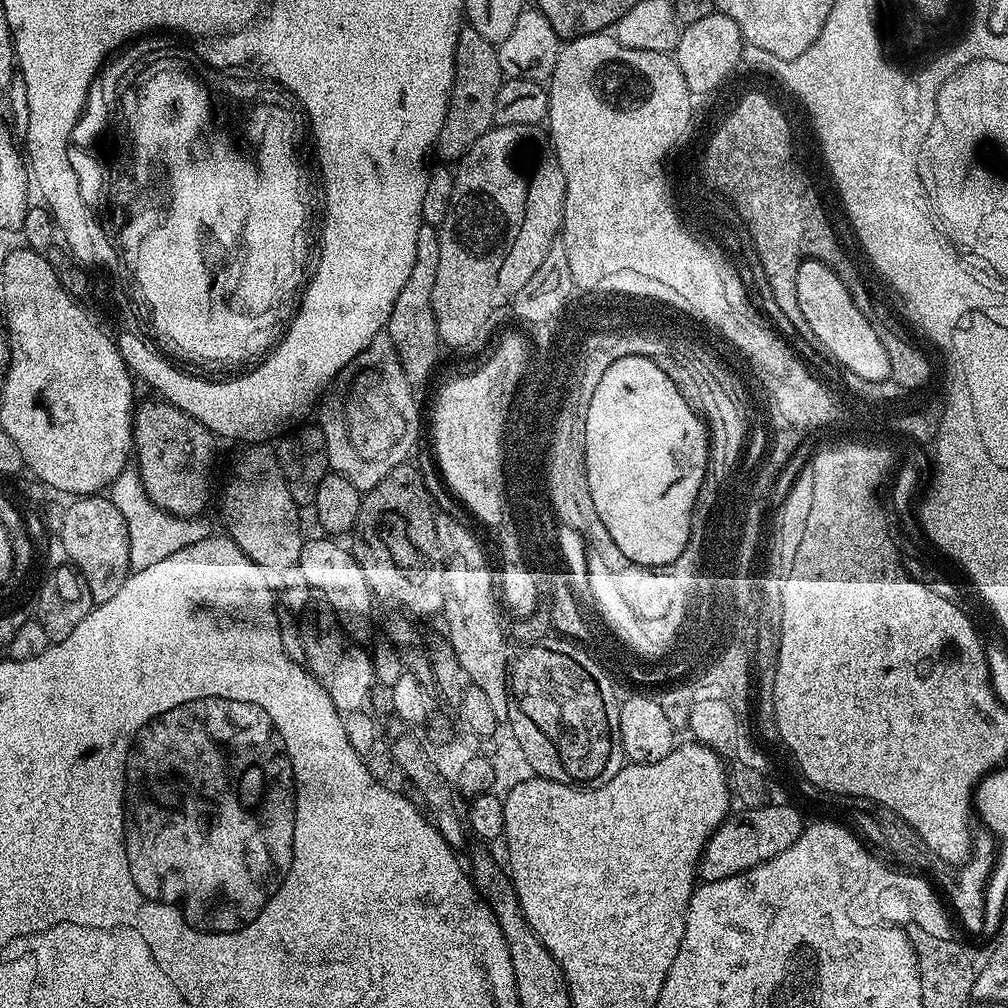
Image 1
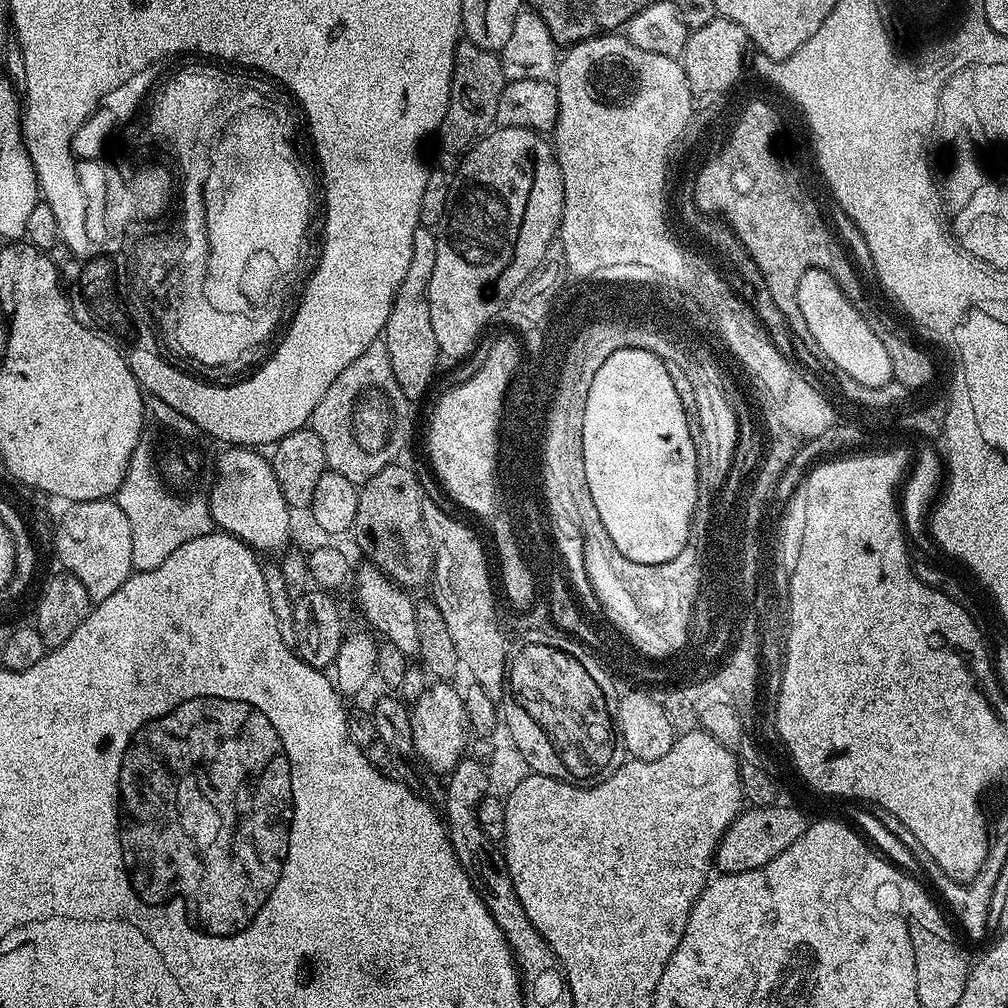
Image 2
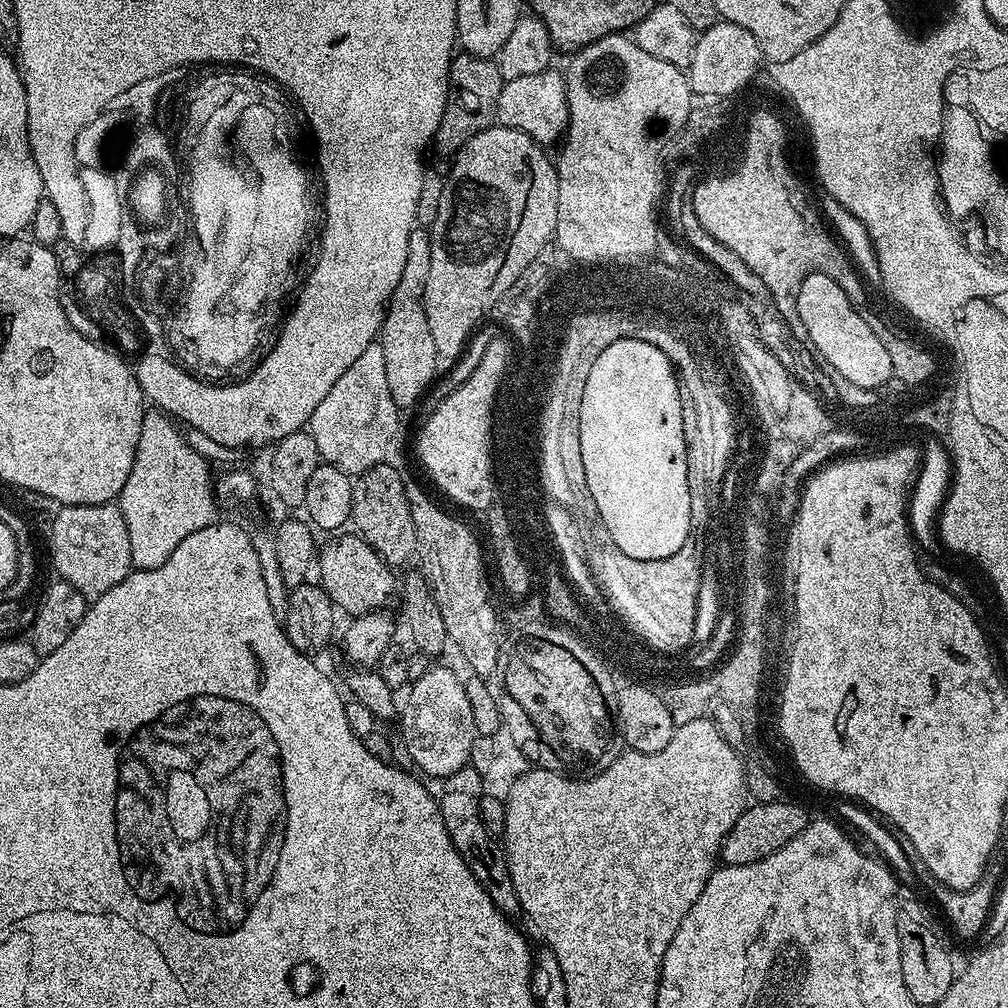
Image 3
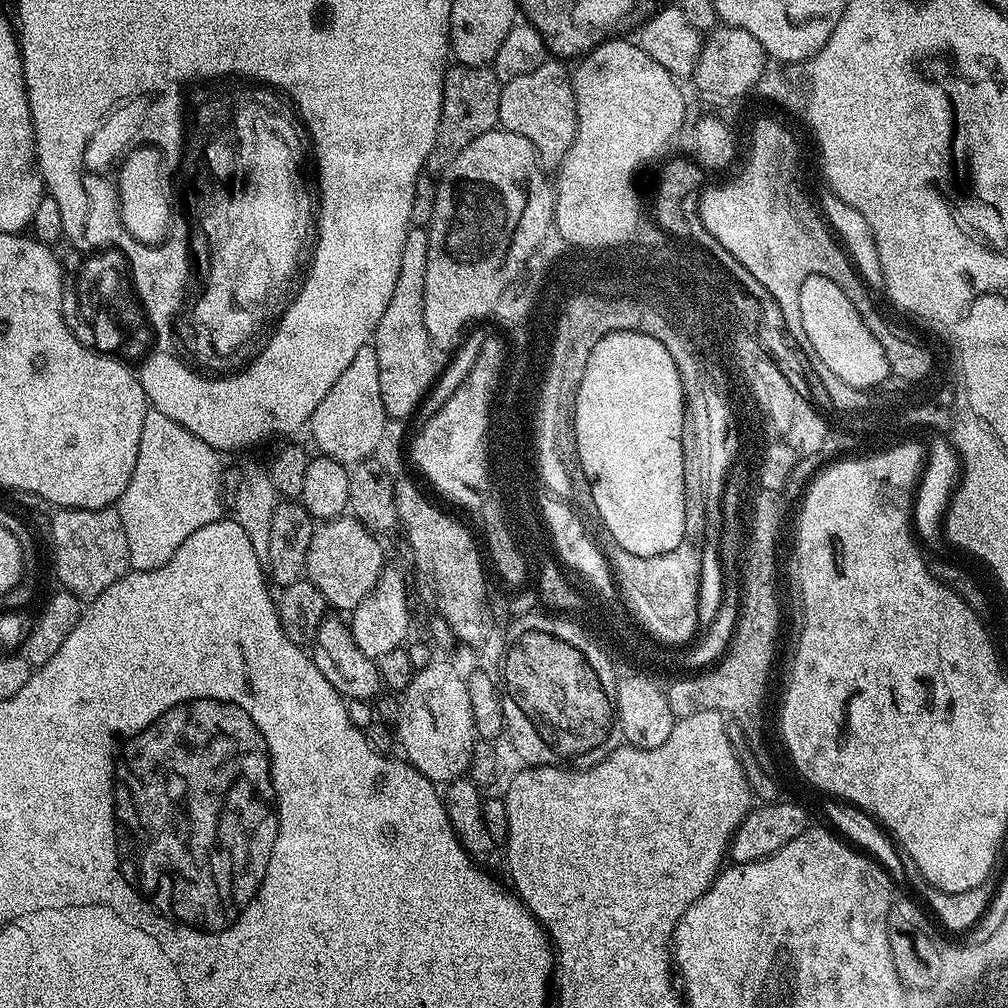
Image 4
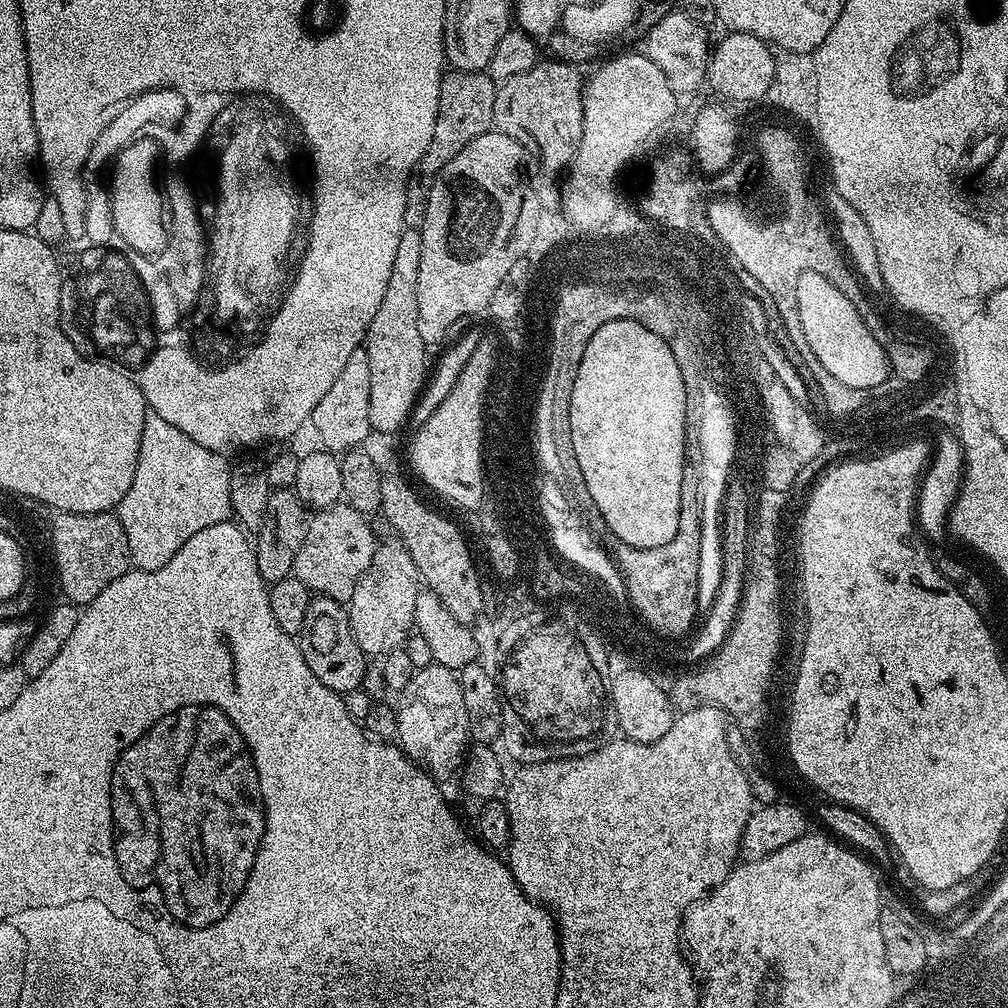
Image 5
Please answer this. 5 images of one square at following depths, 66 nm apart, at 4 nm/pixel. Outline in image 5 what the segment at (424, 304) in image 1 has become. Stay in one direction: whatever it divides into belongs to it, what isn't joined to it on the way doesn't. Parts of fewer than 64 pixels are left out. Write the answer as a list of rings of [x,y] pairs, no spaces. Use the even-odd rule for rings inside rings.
[[[405,228],[398,238],[398,251],[394,254],[394,266],[390,266],[390,282],[386,282],[386,294],[382,306],[374,314],[362,347],[370,358],[370,422],[372,432],[396,432],[409,423],[412,408],[420,399],[429,371],[424,357],[426,345],[418,334],[418,269],[422,263],[422,238],[414,228]]]

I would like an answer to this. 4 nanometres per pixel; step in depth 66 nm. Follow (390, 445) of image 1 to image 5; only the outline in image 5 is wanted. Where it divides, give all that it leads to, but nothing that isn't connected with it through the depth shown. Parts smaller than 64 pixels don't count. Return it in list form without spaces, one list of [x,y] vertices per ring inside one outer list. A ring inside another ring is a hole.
[[[361,346],[350,354],[346,367],[338,374],[338,378],[330,384],[325,396],[314,406],[310,427],[316,431],[323,447],[329,452],[343,454],[359,449],[360,444],[372,432],[370,422],[370,358],[366,358],[366,350]]]

